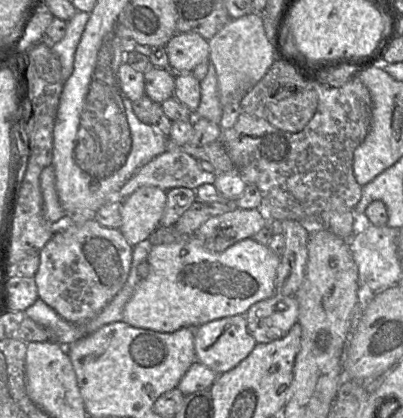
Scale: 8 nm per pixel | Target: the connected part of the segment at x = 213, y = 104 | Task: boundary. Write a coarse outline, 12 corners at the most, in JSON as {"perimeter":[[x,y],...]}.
{"perimeter":[[215,67],[200,81],[200,103],[193,114],[220,124]]}

